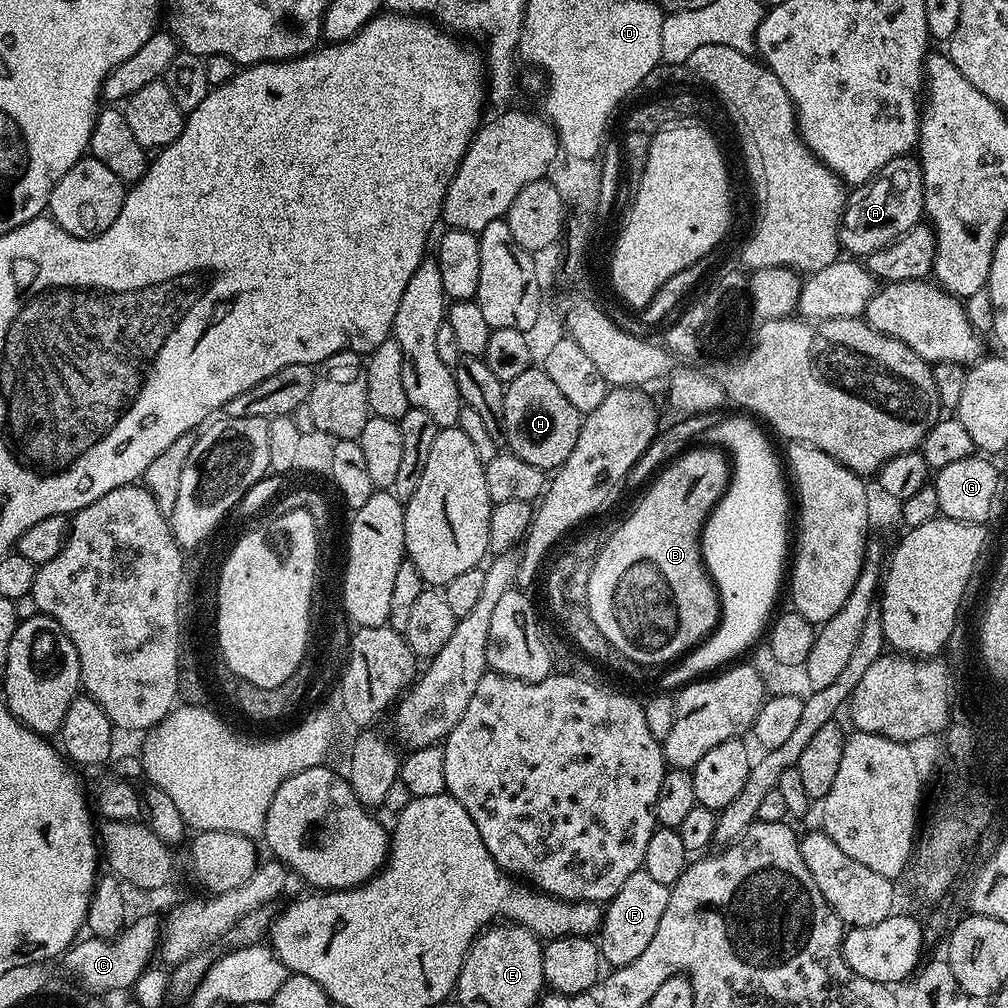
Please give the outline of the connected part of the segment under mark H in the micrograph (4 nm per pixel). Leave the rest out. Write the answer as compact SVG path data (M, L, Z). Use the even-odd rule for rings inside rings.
M533 366L526 374L518 374L504 389L503 439L508 439L507 451L513 452L522 462L545 470L555 470L570 458L574 442L582 423L582 414L562 395L562 390L550 382L543 367Z

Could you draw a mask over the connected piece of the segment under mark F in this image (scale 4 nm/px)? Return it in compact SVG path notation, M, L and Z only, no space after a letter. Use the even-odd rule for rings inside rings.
M642 870L630 874L630 878L622 882L618 894L607 901L598 929L598 947L605 965L612 968L626 966L650 946L650 938L654 938L654 930L658 930L658 922L666 910L669 891L669 885L657 882Z

